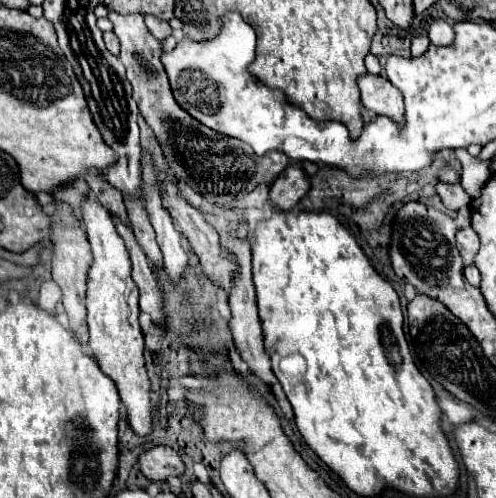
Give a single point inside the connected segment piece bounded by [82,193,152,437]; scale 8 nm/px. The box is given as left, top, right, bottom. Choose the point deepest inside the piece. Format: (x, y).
(116, 340)

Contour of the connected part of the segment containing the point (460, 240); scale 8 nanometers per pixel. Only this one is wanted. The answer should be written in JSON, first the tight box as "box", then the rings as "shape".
{"box":[456,227,480,265],"shape":[[[472,227],[460,229],[460,231],[456,233],[456,245],[458,245],[458,251],[460,251],[460,255],[462,255],[464,265],[470,265],[470,263],[474,261],[474,255],[476,255],[476,251],[478,251],[478,245],[480,245],[478,235],[474,233],[474,229],[472,229]]]}

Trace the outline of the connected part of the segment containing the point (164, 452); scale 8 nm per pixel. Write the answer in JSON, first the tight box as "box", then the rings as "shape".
{"box":[138,447,184,481],"shape":[[[150,447],[140,453],[138,465],[144,477],[152,481],[164,481],[170,475],[178,477],[184,473],[184,463],[172,447]]]}

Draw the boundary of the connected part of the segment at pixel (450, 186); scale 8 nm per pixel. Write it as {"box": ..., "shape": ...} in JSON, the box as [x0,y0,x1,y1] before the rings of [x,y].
{"box":[436,183,472,211],"shape":[[[436,183],[436,191],[440,193],[444,205],[450,211],[458,211],[462,207],[468,207],[472,201],[472,197],[466,195],[466,191],[460,183]]]}

